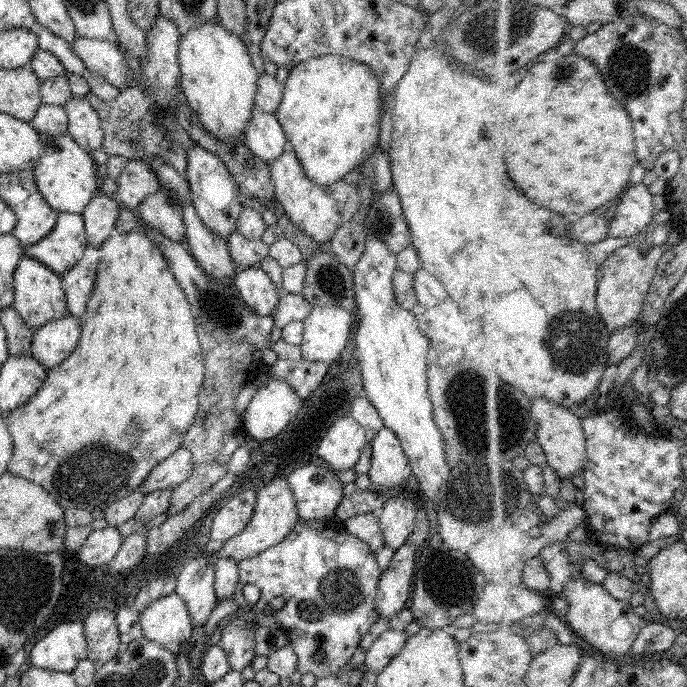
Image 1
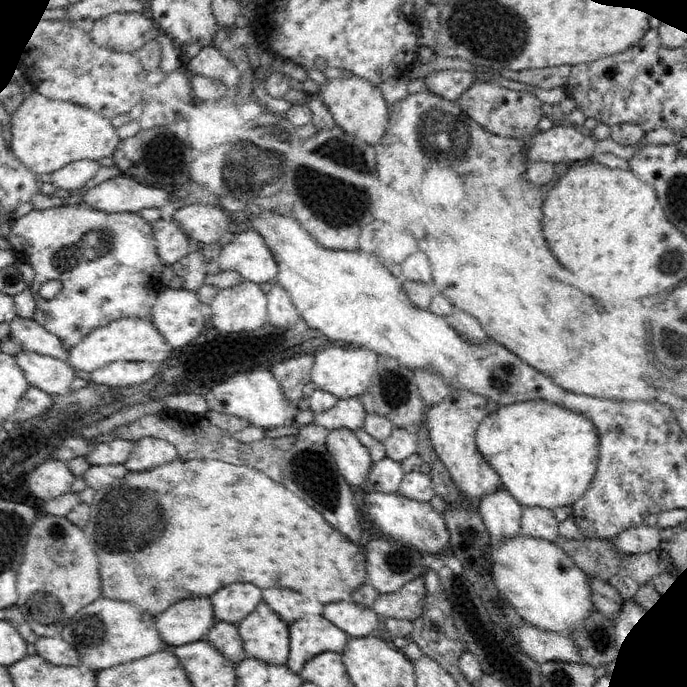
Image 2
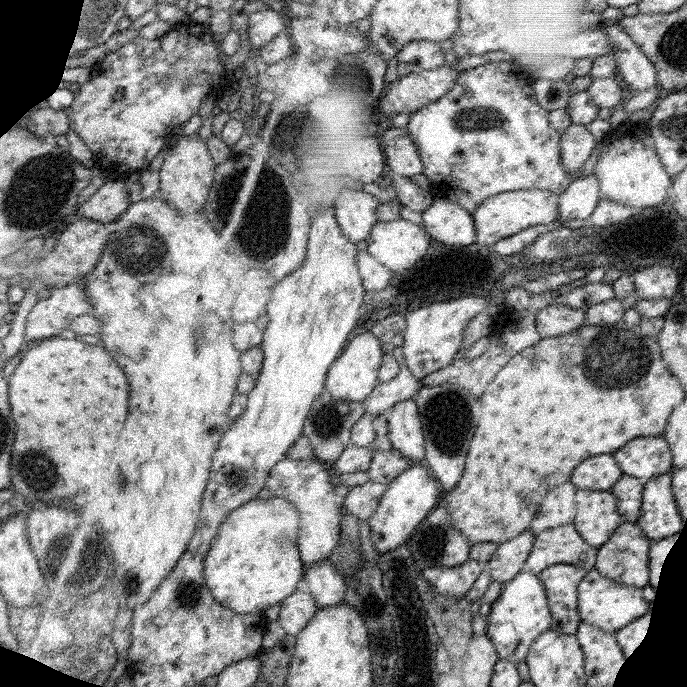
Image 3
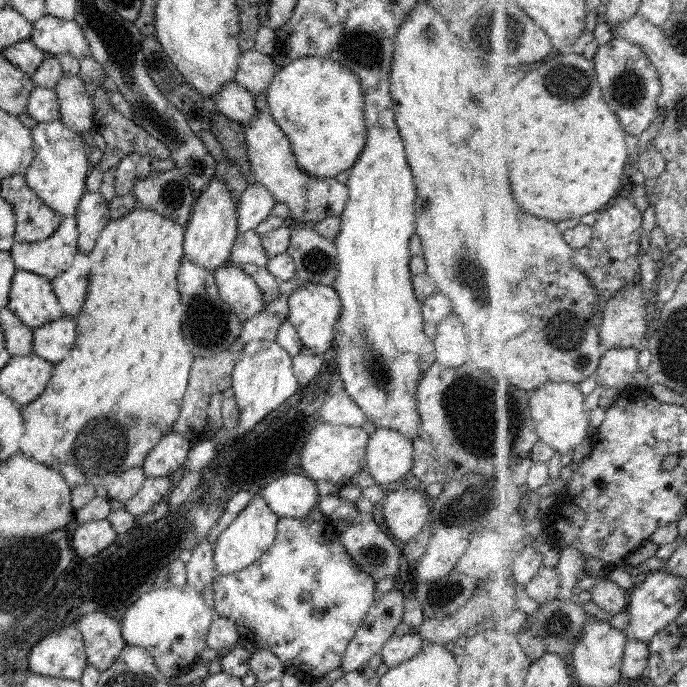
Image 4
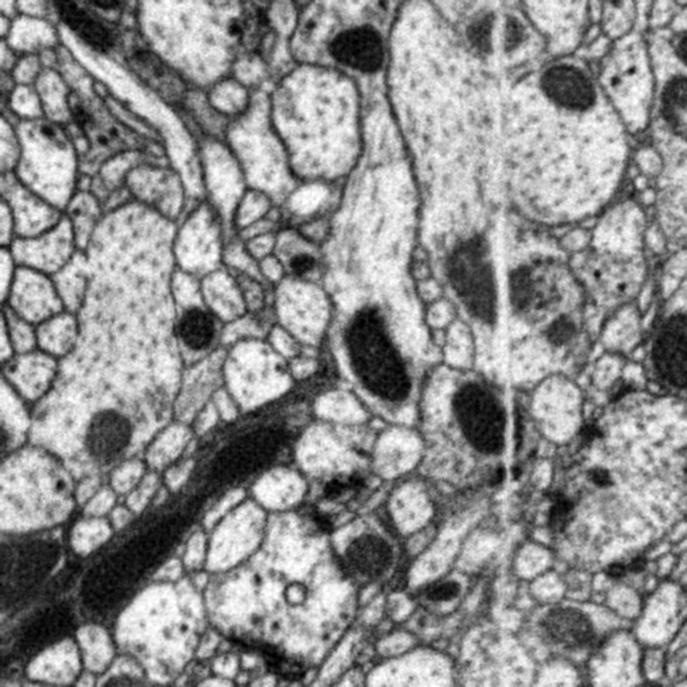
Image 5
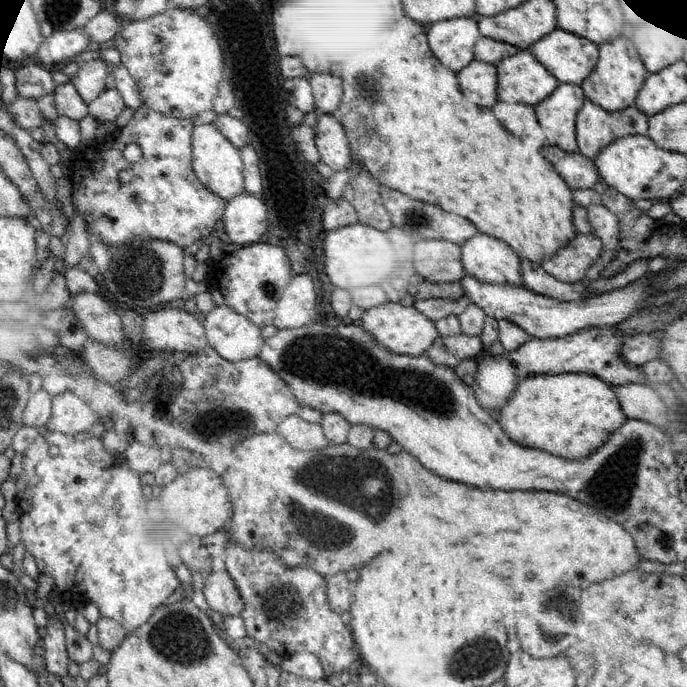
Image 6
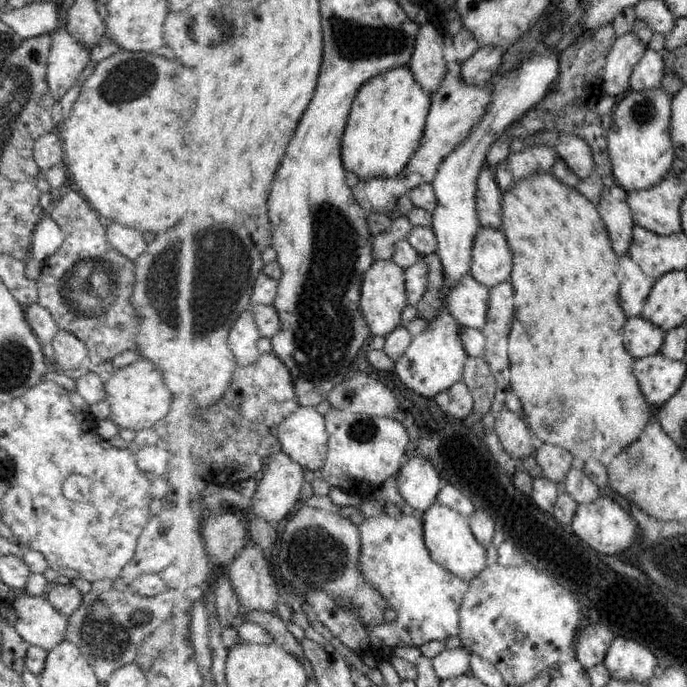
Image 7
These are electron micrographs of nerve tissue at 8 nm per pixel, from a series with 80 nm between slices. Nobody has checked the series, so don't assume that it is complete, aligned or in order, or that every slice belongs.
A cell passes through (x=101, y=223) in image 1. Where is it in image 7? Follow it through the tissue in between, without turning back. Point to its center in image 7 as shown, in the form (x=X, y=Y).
(x=618, y=216)

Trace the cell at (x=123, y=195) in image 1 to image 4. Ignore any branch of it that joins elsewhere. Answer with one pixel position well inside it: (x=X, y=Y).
(x=134, y=166)

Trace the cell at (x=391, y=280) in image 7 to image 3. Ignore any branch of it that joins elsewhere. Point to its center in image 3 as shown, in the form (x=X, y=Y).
(x=353, y=376)

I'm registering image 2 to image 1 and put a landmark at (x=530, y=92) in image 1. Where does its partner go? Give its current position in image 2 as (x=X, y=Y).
(x=640, y=283)

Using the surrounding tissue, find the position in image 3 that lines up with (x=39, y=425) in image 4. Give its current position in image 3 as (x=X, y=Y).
(x=653, y=411)

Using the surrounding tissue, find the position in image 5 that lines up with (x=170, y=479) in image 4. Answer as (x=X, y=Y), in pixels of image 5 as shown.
(x=169, y=477)

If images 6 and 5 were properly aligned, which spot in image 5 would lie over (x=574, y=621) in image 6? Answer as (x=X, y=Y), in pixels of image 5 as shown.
(x=489, y=15)

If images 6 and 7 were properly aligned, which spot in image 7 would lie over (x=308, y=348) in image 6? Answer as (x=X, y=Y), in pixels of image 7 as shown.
(x=323, y=369)

